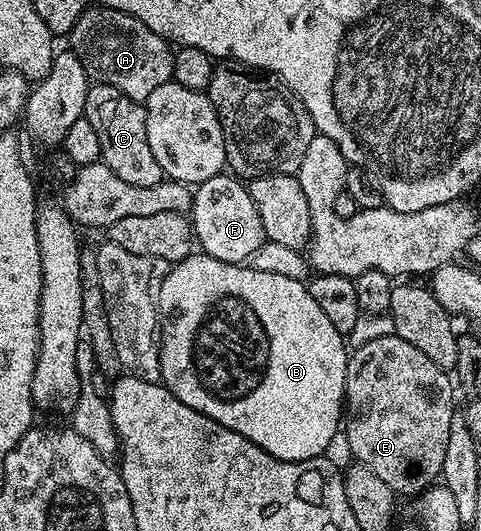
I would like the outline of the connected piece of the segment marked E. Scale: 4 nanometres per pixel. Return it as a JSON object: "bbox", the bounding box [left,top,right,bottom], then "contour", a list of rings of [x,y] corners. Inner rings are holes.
{"bbox":[344,335,456,498],"contour":[[[390,335],[375,338],[372,342],[366,342],[355,347],[349,353],[346,362],[346,398],[344,401],[344,436],[346,432],[346,444],[350,447],[351,454],[354,455],[351,457],[357,463],[368,466],[368,470],[374,471],[399,497],[410,496],[409,498],[414,498],[425,492],[442,474],[441,467],[444,461],[444,453],[447,451],[448,430],[451,429],[452,416],[456,413],[454,392],[456,396],[456,388],[448,375],[447,369],[436,366],[436,362],[431,362],[421,350],[416,350],[416,346],[411,346],[409,342],[404,342],[404,338]]]}

